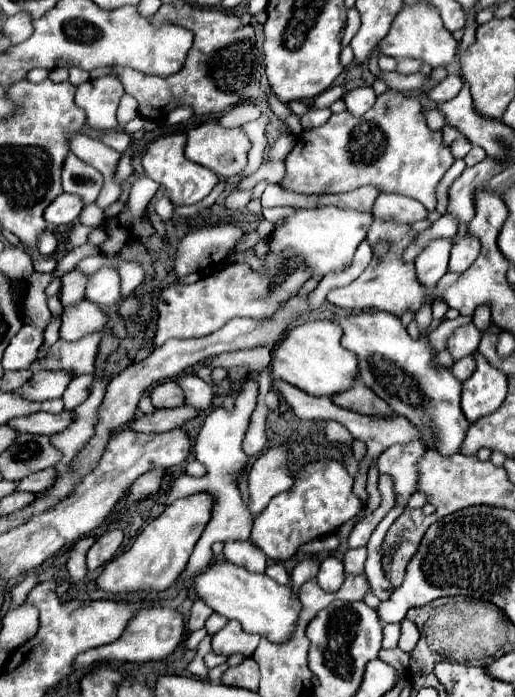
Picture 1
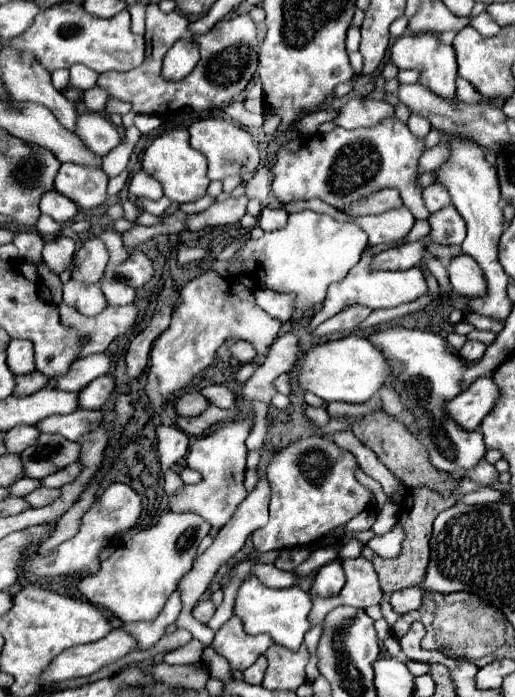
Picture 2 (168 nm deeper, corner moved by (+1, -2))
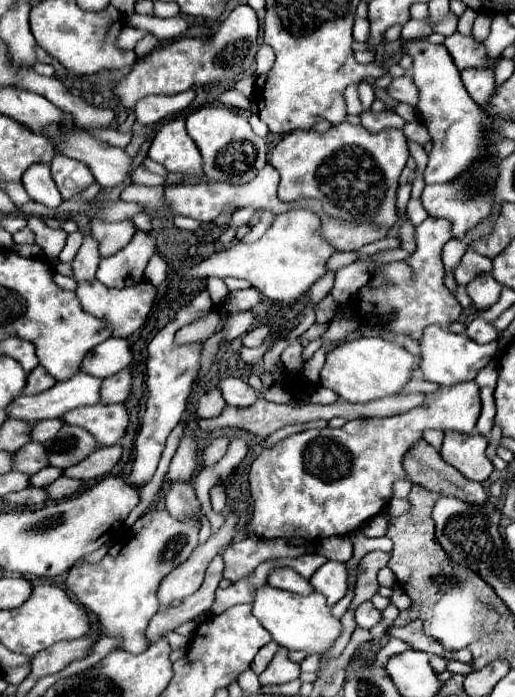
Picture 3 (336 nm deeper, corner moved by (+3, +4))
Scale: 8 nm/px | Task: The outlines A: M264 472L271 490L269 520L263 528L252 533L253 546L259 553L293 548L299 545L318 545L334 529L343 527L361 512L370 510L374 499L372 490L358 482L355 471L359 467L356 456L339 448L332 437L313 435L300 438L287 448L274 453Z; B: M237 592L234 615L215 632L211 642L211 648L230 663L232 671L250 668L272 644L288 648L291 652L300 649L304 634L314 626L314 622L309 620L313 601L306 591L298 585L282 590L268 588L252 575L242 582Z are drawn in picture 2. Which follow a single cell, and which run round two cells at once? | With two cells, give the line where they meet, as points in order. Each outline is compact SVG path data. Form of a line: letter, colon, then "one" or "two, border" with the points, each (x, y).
A: one
B: two, border (234, 615), (241, 620), (246, 631), (251, 633), (267, 633), (275, 643)

